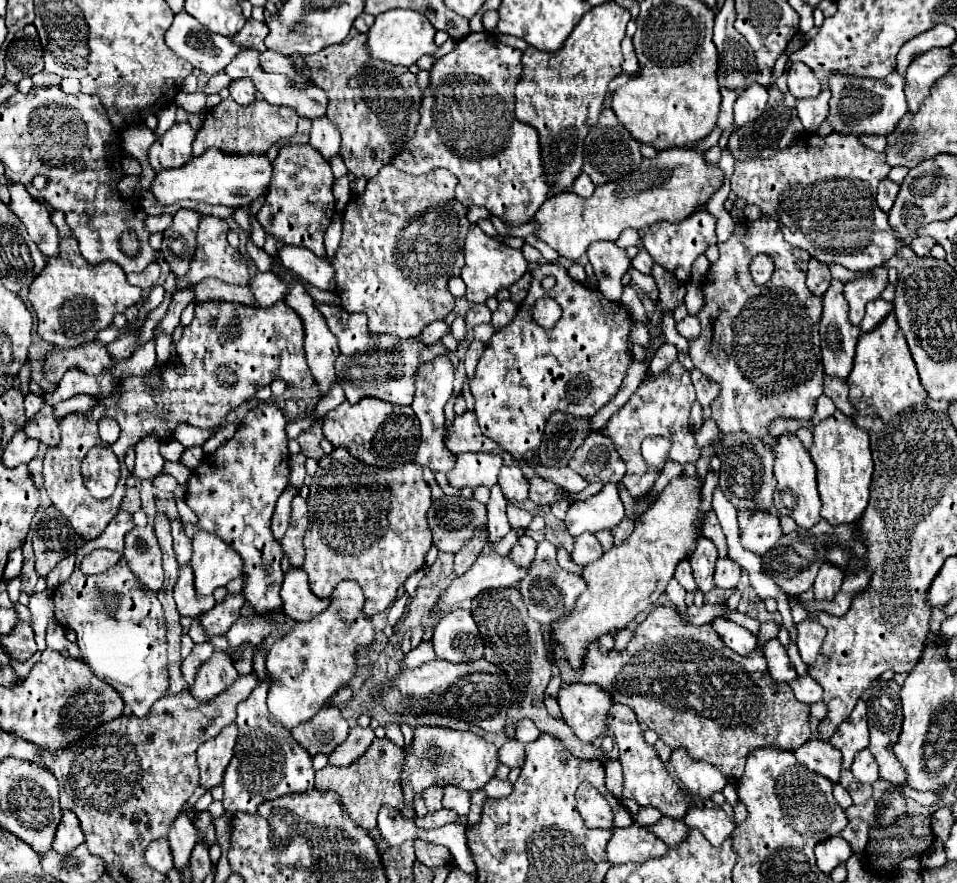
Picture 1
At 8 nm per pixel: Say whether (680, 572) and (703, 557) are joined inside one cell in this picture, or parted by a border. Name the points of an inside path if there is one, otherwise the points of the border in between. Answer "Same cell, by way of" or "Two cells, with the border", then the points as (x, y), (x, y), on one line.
Two cells, with the border (689, 560), (689, 563), (692, 567), (693, 575), (695, 576), (696, 590)

